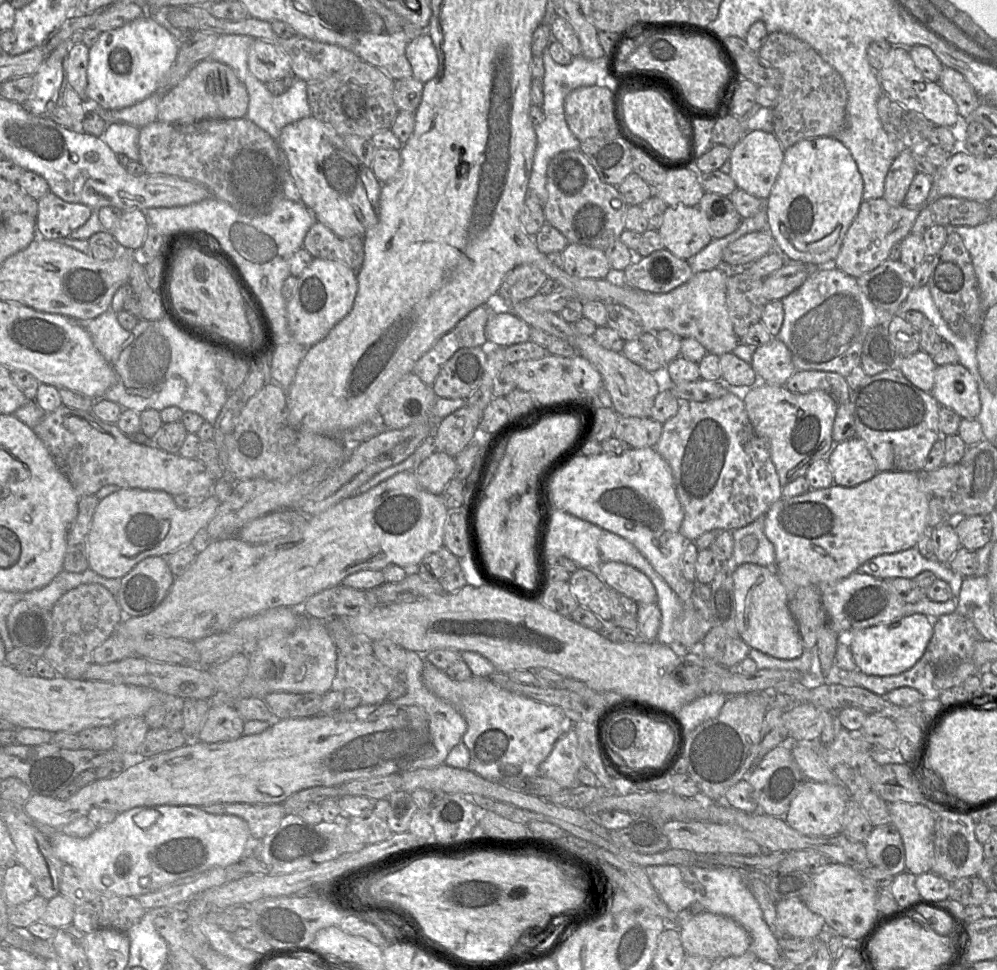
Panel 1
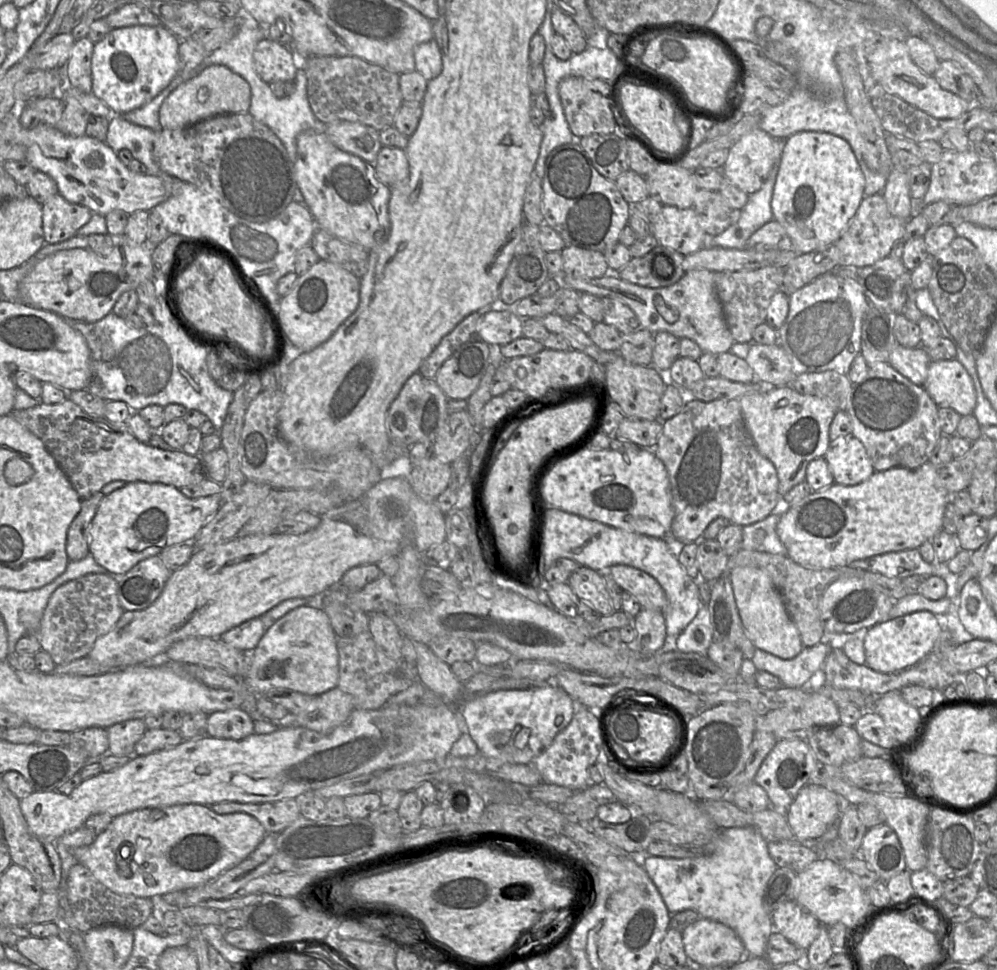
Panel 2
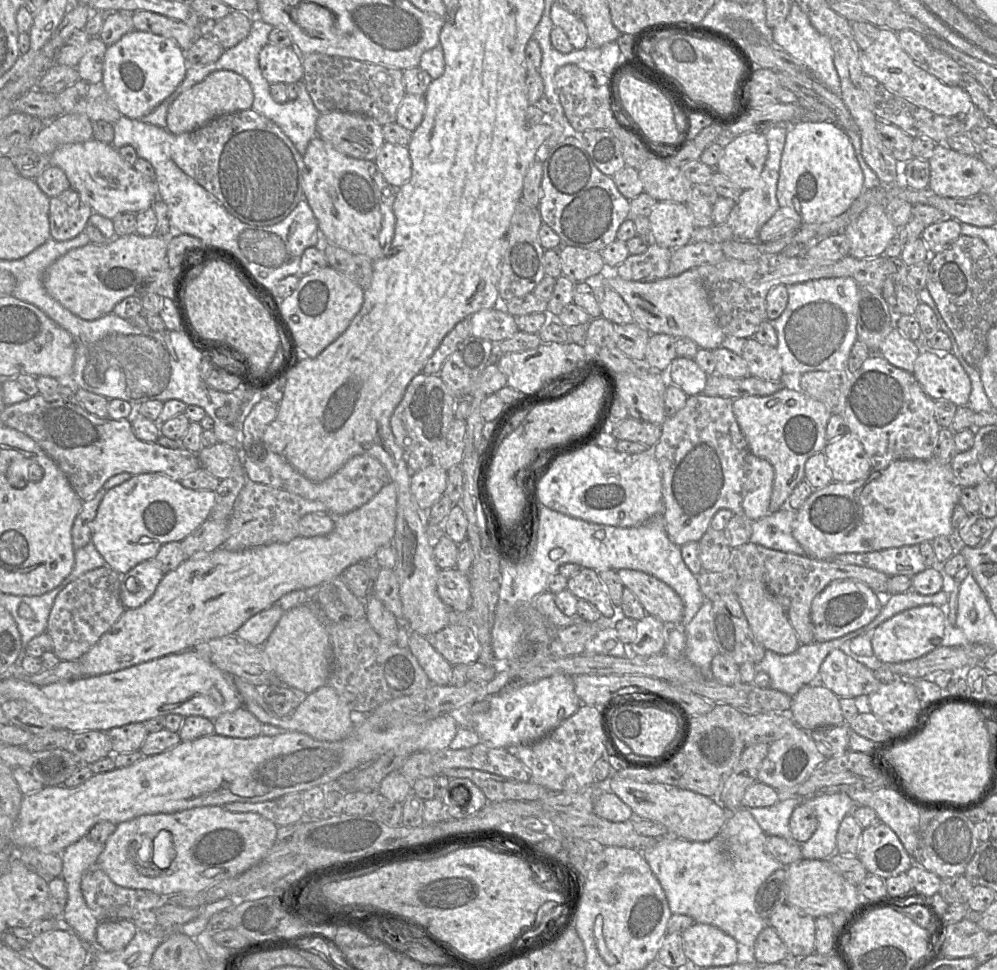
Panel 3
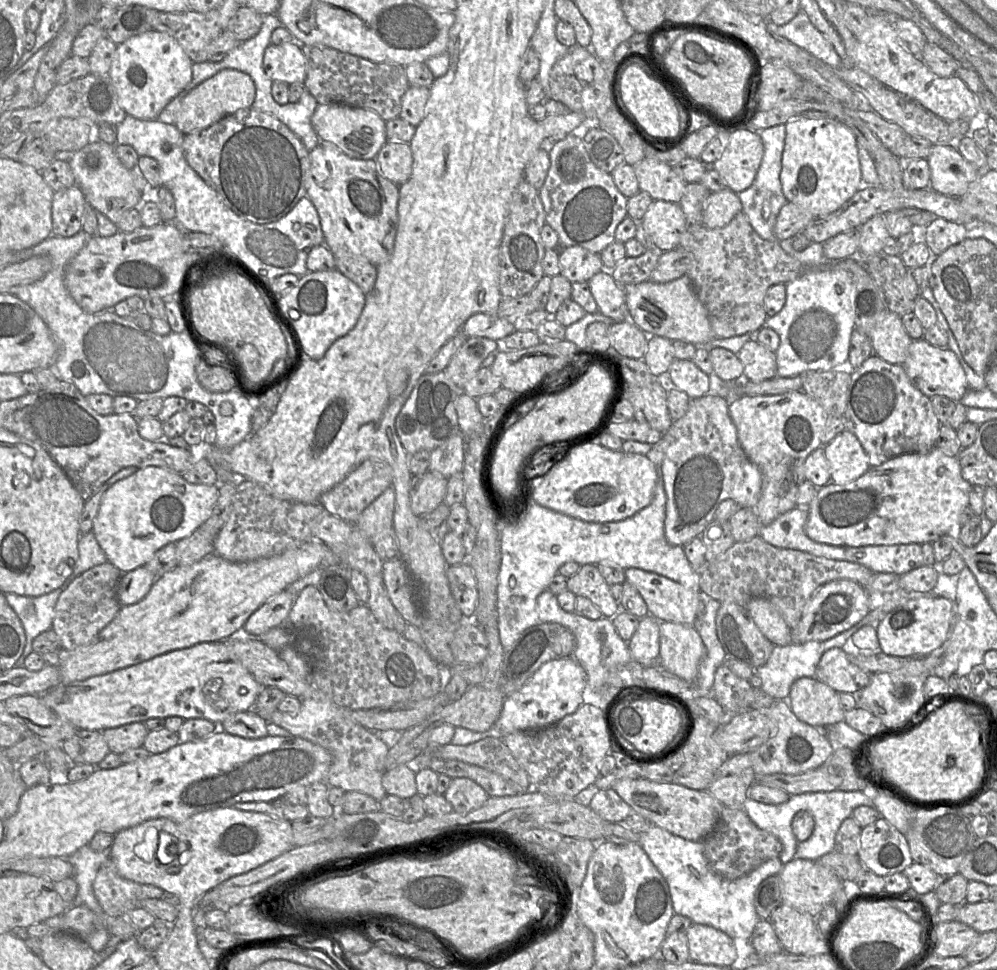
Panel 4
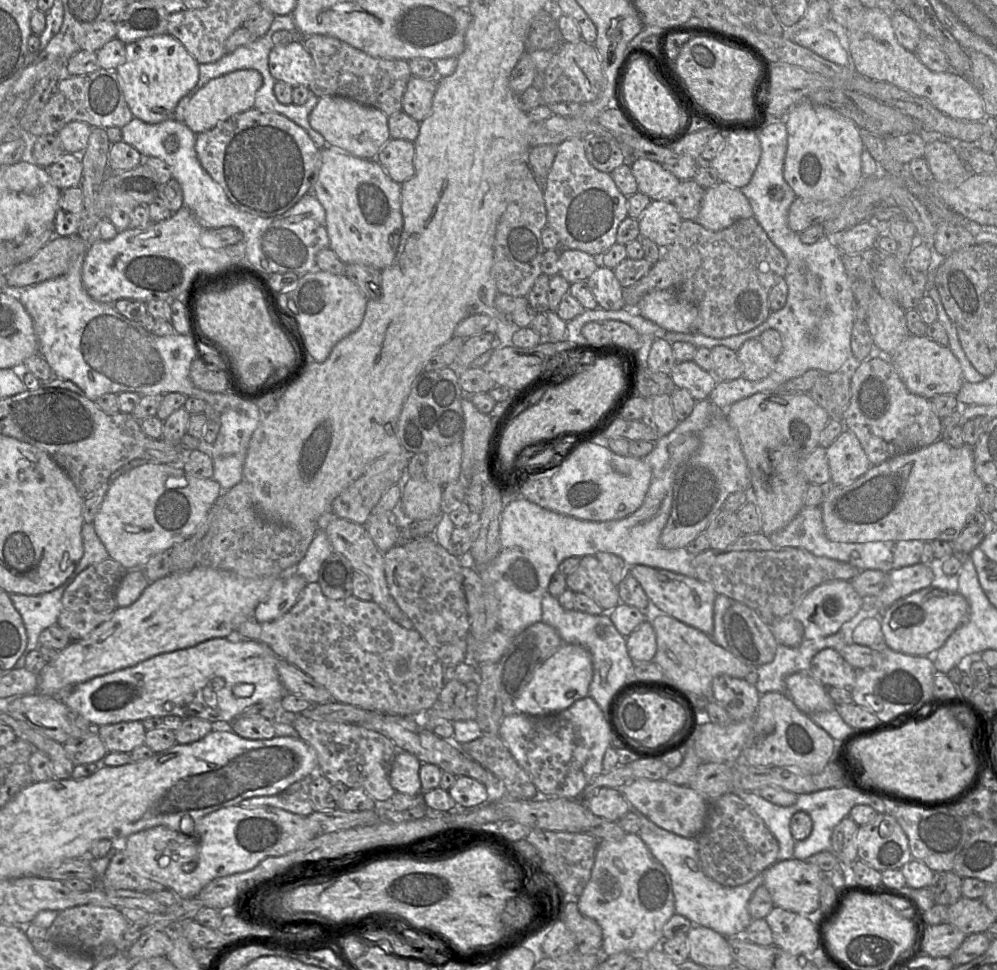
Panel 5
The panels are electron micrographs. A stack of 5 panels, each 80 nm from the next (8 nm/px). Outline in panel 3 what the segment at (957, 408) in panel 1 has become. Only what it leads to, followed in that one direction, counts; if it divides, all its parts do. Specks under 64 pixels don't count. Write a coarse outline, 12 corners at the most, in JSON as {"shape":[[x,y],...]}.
{"shape":[[922,349],[912,374],[933,400],[968,404],[952,352]]}

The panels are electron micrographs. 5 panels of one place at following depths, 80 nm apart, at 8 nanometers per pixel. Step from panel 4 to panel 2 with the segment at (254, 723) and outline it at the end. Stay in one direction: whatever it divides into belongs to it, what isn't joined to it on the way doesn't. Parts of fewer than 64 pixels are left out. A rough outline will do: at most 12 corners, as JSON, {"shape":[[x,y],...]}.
{"shape":[[242,707],[213,712],[207,736],[241,740],[254,720]]}

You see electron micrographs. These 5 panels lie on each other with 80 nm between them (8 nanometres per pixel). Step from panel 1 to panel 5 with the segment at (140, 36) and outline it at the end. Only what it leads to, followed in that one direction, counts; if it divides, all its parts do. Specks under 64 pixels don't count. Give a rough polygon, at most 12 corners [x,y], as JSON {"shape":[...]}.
{"shape":[[167,33],[126,44],[116,71],[133,116],[172,119],[199,79]]}

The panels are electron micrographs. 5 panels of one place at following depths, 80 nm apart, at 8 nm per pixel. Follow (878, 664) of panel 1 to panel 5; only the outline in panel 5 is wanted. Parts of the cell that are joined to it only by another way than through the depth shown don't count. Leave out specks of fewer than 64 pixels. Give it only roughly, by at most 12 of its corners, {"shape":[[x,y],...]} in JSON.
{"shape":[[928,587],[880,614],[884,644],[932,658],[969,615]]}

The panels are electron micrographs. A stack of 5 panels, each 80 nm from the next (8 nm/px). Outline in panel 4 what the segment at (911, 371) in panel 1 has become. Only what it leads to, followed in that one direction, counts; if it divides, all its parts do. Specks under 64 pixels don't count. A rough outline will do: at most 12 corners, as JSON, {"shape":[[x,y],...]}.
{"shape":[[889,310],[872,328],[875,355],[904,363],[913,341]]}

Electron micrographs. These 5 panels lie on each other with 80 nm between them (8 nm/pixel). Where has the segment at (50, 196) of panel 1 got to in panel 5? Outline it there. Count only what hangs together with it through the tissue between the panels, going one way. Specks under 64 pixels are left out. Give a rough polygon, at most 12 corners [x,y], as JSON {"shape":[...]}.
{"shape":[[81,186],[62,189],[55,236],[78,233],[83,212]]}

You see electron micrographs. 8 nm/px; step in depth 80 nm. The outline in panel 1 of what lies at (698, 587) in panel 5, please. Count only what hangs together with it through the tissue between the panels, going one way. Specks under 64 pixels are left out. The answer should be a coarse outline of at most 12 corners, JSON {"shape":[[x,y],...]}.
{"shape":[[605,562],[597,575],[637,603],[654,603],[650,579],[631,565]]}

